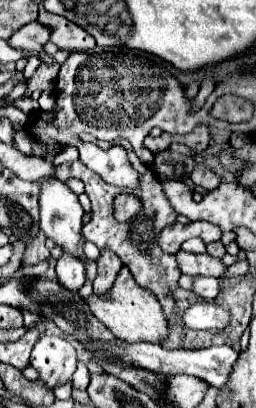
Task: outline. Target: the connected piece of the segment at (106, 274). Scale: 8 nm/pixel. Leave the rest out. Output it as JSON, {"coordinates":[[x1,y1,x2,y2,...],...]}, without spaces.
{"coordinates":[[100,250,100,258,96,260,98,264,98,274,94,278,94,292,96,294,106,294,118,274,118,270,122,268,122,260,108,250]]}

